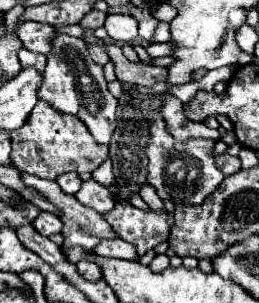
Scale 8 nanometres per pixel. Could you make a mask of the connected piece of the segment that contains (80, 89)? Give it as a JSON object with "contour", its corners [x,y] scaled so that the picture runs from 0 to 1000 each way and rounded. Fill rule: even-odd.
{"contour":[[[228,112],[212,125],[205,165],[181,185],[181,224],[166,238],[166,277],[151,284],[143,317],[151,330],[197,343],[212,363],[297,383],[382,475],[421,475],[429,442],[444,436],[452,330],[413,297],[413,271],[398,257],[398,218],[351,198],[320,132],[274,125],[259,112]]]}

